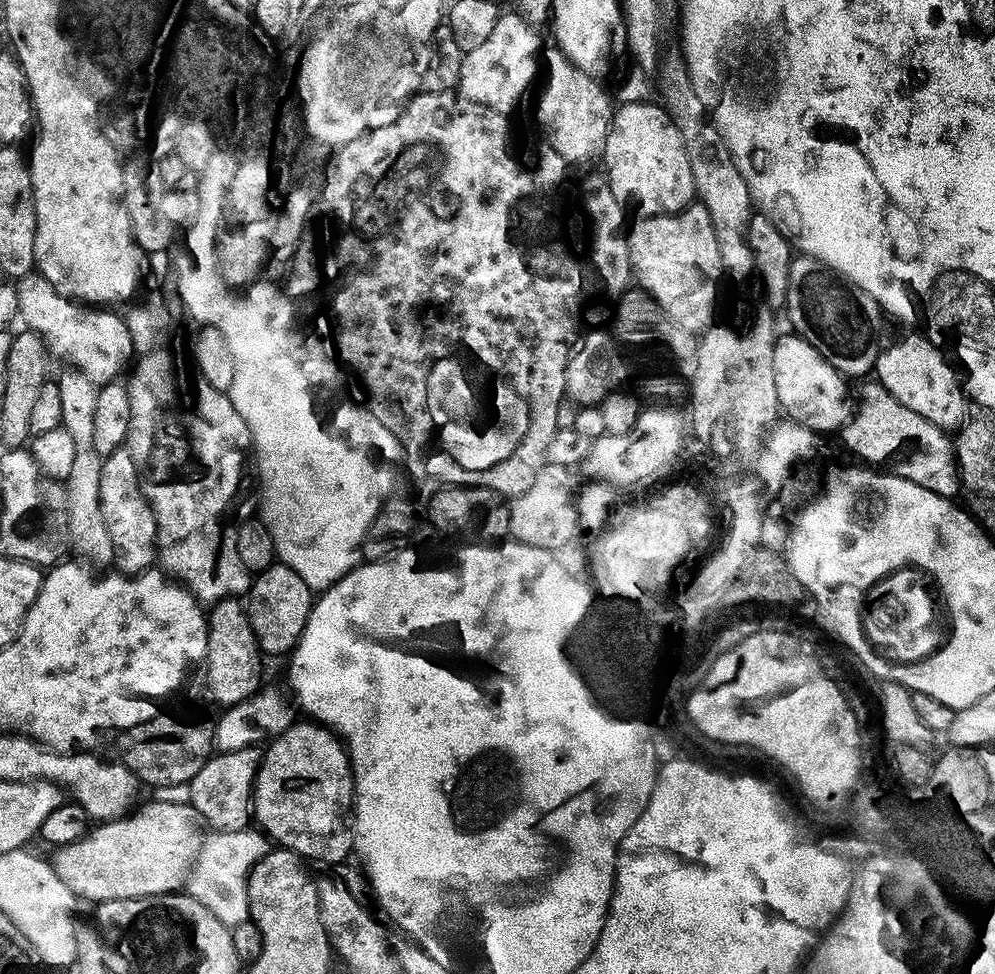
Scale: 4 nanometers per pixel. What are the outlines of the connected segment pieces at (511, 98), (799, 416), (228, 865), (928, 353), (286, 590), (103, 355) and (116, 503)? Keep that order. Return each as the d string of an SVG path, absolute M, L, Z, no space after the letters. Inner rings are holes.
M501 15L494 34L479 48L471 53L467 61L462 81L463 95L493 108L495 112L512 114L520 104L520 99L532 88L536 80L536 71L541 71L540 36L535 27L524 19L523 15Z
M795 334L777 335L774 346L774 390L778 390L780 412L791 423L806 426L817 434L835 433L852 419L853 401L848 401L849 381L810 342Z
M256 828L209 833L201 843L200 856L186 881L187 893L224 925L240 925L251 917L248 878L252 868L272 850L271 841ZM209 836L209 837L208 837Z
M916 330L909 332L912 332L909 336L898 337L889 348L887 345L881 351L874 369L875 379L895 400L902 402L902 406L914 410L914 414L922 414L926 422L934 422L934 426L945 432L955 433L970 415L970 400L961 377L944 353L923 334Z
M273 562L265 572L255 573L250 584L250 591L246 596L246 611L250 626L254 630L256 645L260 647L261 653L268 655L269 652L272 656L282 655L281 657L291 653L296 646L296 639L299 638L300 632L304 628L306 618L310 614L313 599L314 593L306 586L306 582L302 582L302 578L298 578L298 574L294 574L294 570L290 570L282 563Z
M39 274L19 277L19 319L29 331L38 333L47 345L49 353L68 362L97 386L111 384L131 365L136 338L131 334L125 319L108 308L87 306L59 295L48 279Z
M127 447L114 450L114 454L104 457L100 496L102 518L106 521L106 531L110 533L110 543L114 546L115 571L123 572L125 576L137 576L139 572L148 571L158 560L158 526L154 510L140 489L134 458L130 458Z

